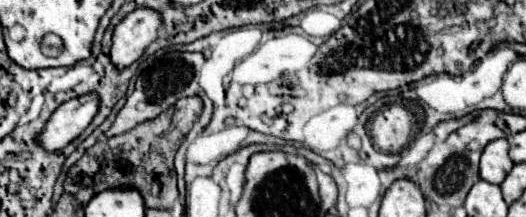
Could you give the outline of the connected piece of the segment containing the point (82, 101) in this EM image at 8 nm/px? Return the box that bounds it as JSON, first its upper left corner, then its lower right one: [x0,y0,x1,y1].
[36,94,98,152]

